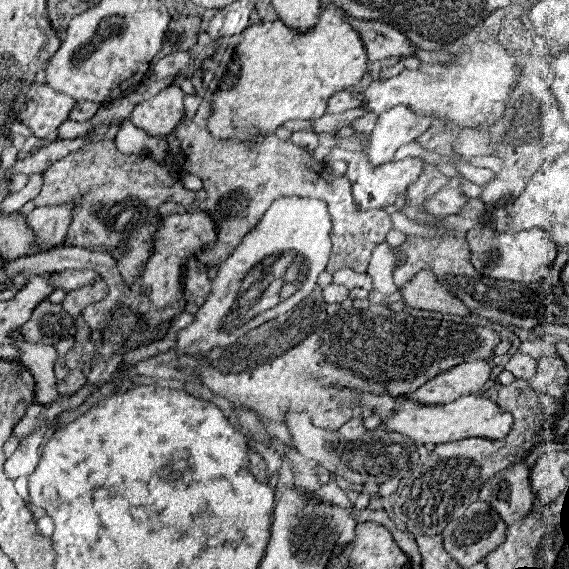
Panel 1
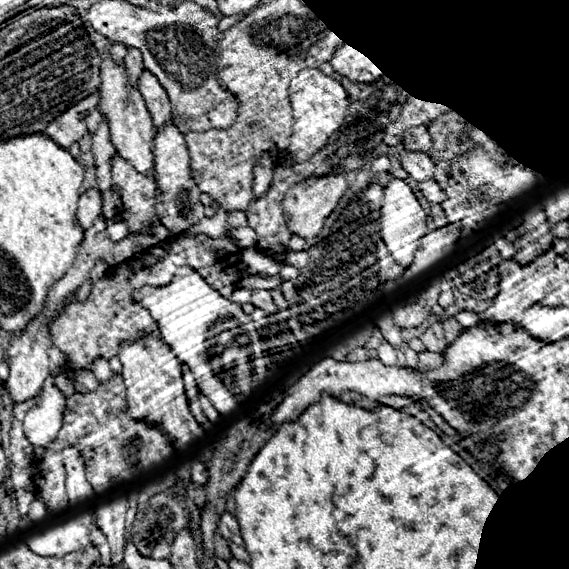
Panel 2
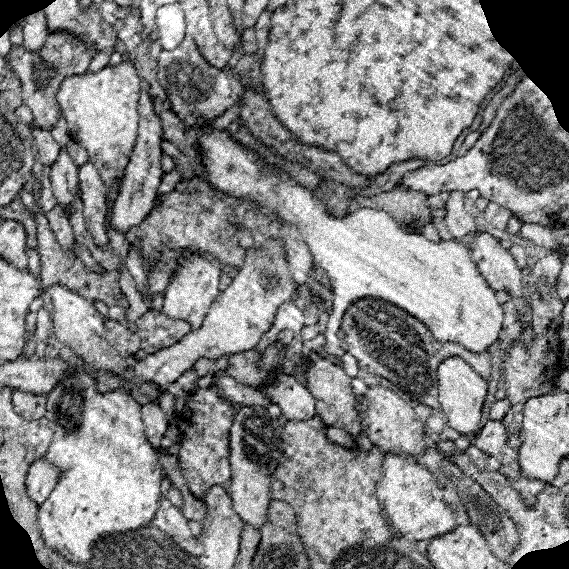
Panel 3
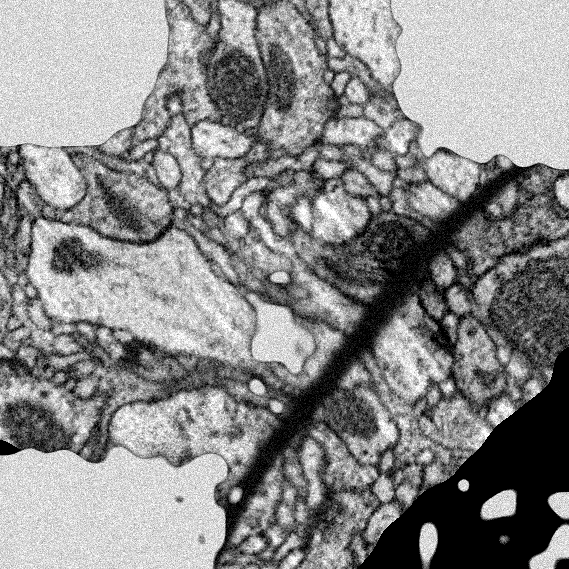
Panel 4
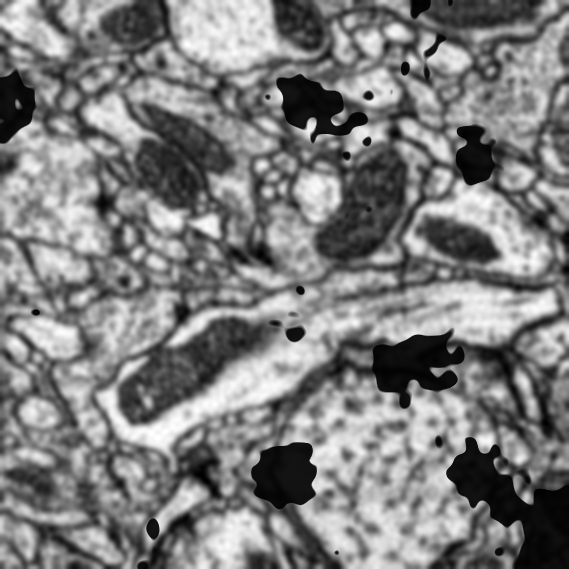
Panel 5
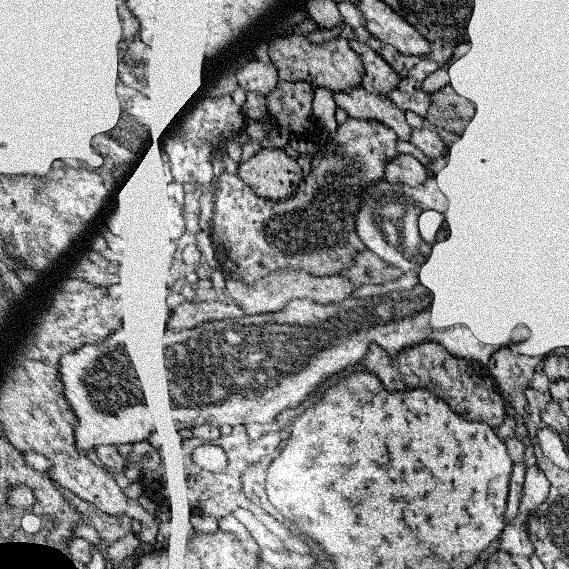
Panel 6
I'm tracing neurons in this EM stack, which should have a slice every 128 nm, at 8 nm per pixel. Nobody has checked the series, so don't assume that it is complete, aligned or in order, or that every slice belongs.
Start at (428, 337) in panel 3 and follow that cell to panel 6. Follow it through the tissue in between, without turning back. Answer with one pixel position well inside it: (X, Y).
(29, 410)

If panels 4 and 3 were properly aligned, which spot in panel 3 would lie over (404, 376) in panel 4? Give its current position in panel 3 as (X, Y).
(124, 103)

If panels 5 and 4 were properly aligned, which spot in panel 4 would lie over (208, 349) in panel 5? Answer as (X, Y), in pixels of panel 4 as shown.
(150, 267)

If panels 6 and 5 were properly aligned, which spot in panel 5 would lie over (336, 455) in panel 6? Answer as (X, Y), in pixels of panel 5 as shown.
(328, 434)

